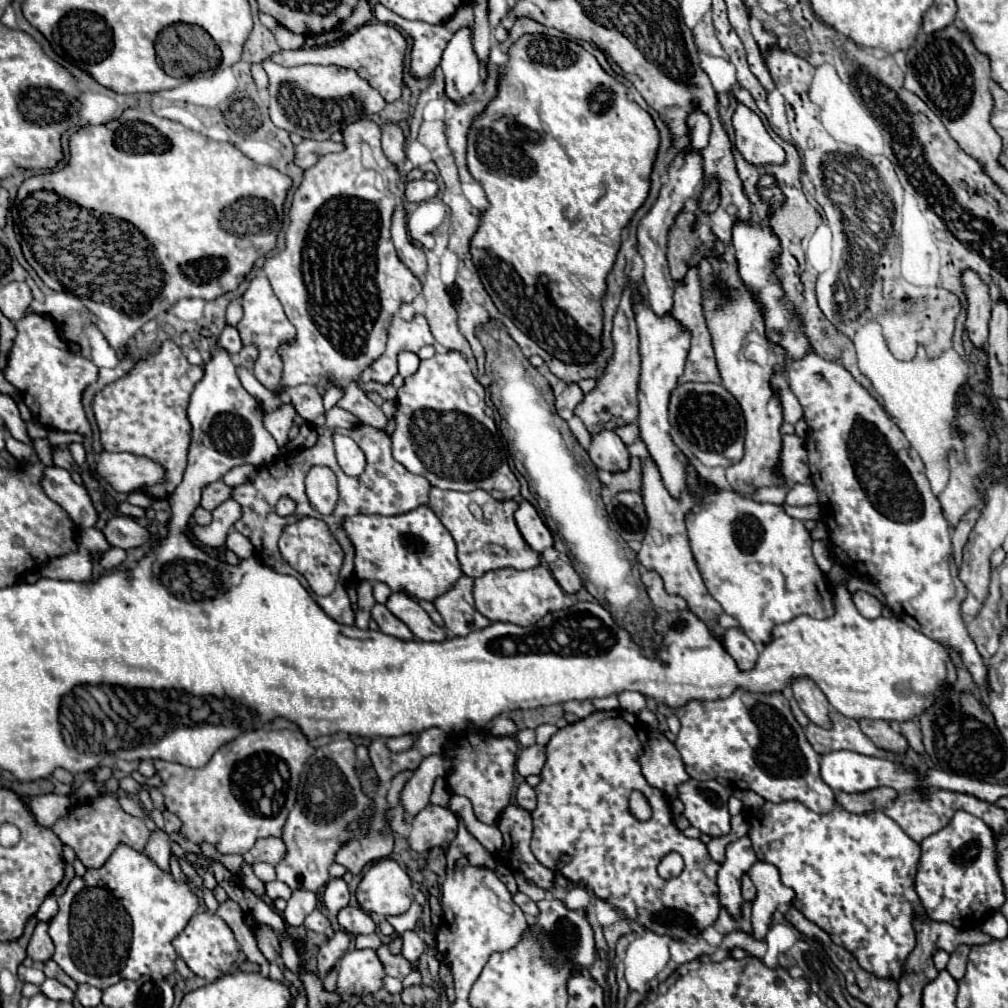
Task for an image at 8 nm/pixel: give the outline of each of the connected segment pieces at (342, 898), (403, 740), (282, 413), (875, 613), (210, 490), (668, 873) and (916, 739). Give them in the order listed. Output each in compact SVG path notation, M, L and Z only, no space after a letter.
M330 878L324 890L324 904L332 916L336 916L342 908L348 906L348 886L342 878Z
M406 734L406 736L398 736L398 738L388 738L386 746L390 752L404 752L412 746L412 742L414 742L414 736Z
M290 400L282 402L280 408L276 408L274 412L264 414L264 426L274 436L278 446L284 446L288 442L288 432L292 428L292 420L296 416L298 416L298 412Z
M858 590L854 594L854 604L858 608L858 612L864 616L864 618L878 618L880 616L880 610L882 610L882 604L878 602L878 598L874 598L872 594L864 592L864 590Z
M212 482L208 484L204 490L202 490L202 500L200 500L200 506L204 510L214 510L218 504L222 504L224 500L230 498L230 488L224 484L224 482Z
M670 852L670 854L666 854L666 856L660 860L660 864L658 864L658 874L660 874L662 878L674 878L674 876L678 876L678 874L682 872L682 868L684 868L682 856L680 856L678 852Z
M906 720L906 722L898 722L898 730L900 734L908 740L910 748L916 754L924 754L924 744L922 744L922 732L918 726L918 720Z

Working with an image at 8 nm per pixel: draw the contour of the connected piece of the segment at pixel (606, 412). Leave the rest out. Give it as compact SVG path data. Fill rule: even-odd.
M634 282L622 292L622 300L614 316L614 328L612 328L614 354L608 360L602 376L596 380L596 388L584 394L584 400L574 410L574 414L582 418L582 422L588 426L590 432L630 424L638 418L640 356L638 356L638 332L636 332L636 322L634 322L634 312L632 312L632 292L636 286L638 284Z

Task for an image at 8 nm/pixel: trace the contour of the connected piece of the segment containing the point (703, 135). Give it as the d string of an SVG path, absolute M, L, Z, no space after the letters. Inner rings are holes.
M694 110L688 118L688 126L690 126L690 138L692 138L692 150L700 150L704 146L708 146L708 138L710 138L710 120L706 118L706 114L702 114L700 110Z

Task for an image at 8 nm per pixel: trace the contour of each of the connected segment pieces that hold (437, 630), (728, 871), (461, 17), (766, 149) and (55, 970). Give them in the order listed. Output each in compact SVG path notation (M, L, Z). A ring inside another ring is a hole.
M392 592L386 602L386 608L396 618L400 618L418 640L440 642L446 638L446 630L436 626L430 620L430 616L422 610L422 606L414 598L410 598L406 592Z
M744 836L736 842L730 842L726 848L726 860L718 870L718 896L720 904L734 916L740 916L740 906L744 902L740 894L740 878L750 870L750 866L758 862L750 838Z
M382 4L374 6L374 16L380 22L394 22L404 32L410 32L410 36L414 40L410 70L418 78L426 78L436 70L436 66L440 64L440 56L442 56L446 44L450 42L450 38L454 36L454 32L462 26L472 28L472 20L474 20L470 4L462 4L456 10L456 14L442 26L432 26L426 22L408 22Z
M738 104L732 122L736 130L734 146L744 156L746 162L754 166L786 162L784 148L770 138L762 120L752 110L748 110L744 104Z
M54 960L44 962L44 964L42 964L42 972L44 972L46 976L50 976L50 978L60 980L60 982L62 982L62 984L66 984L70 990L76 990L76 986L78 986L78 984L76 984L68 974L64 974L64 972L62 972L62 968L60 968Z

